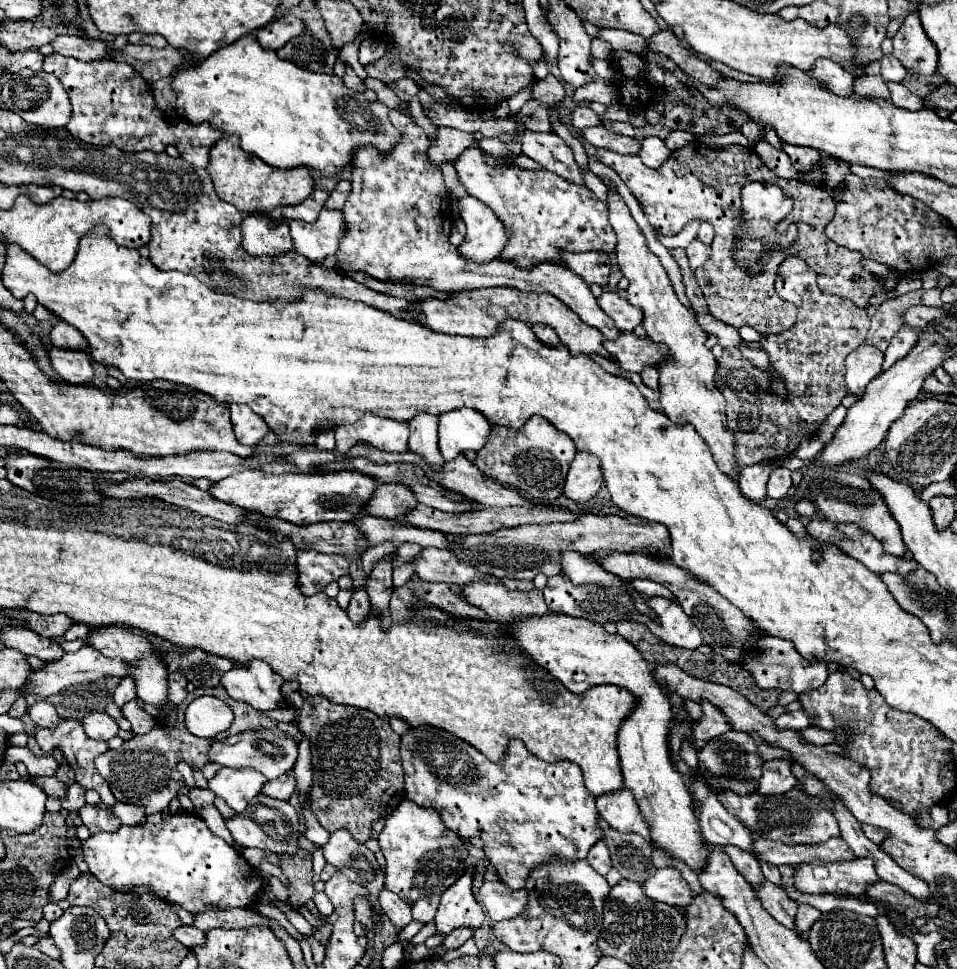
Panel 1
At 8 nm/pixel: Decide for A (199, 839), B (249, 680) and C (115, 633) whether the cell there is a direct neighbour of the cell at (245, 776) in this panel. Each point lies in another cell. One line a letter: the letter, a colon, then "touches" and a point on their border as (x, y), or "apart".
A: apart
B: apart
C: apart

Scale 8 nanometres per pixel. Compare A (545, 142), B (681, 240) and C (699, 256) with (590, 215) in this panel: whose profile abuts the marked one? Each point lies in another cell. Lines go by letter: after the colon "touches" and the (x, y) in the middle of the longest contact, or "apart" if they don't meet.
A: touches (561, 176)
B: apart
C: apart

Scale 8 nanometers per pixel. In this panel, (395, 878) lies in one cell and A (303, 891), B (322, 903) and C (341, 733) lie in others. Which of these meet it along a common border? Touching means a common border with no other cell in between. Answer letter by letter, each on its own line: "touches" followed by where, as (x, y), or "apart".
A: apart
B: apart
C: touches (396, 807)

